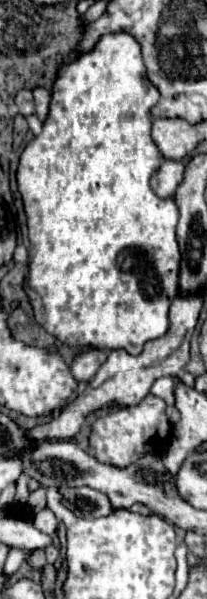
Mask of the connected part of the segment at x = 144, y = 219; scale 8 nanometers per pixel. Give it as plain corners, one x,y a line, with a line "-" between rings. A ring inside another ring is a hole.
126,31
102,35
92,51
82,53
82,57
72,57
60,63
56,81
52,87
52,103
50,113
42,125
42,133
36,135
20,155
16,181
18,191
24,201
26,217
28,217
28,239
30,239
30,271
26,275
26,293
30,295
34,315
50,335
56,335
66,345
74,347
100,347
100,349
124,349
130,355
142,353
144,345
152,339
166,335
170,321
168,309
174,297
180,293
178,271
180,271
180,249
176,241
176,223
178,223
178,207
172,197
160,199
152,187
150,179
162,165
162,155
150,137
152,127
152,107
158,103
160,91
150,83
146,75
146,65
142,61
140,43

